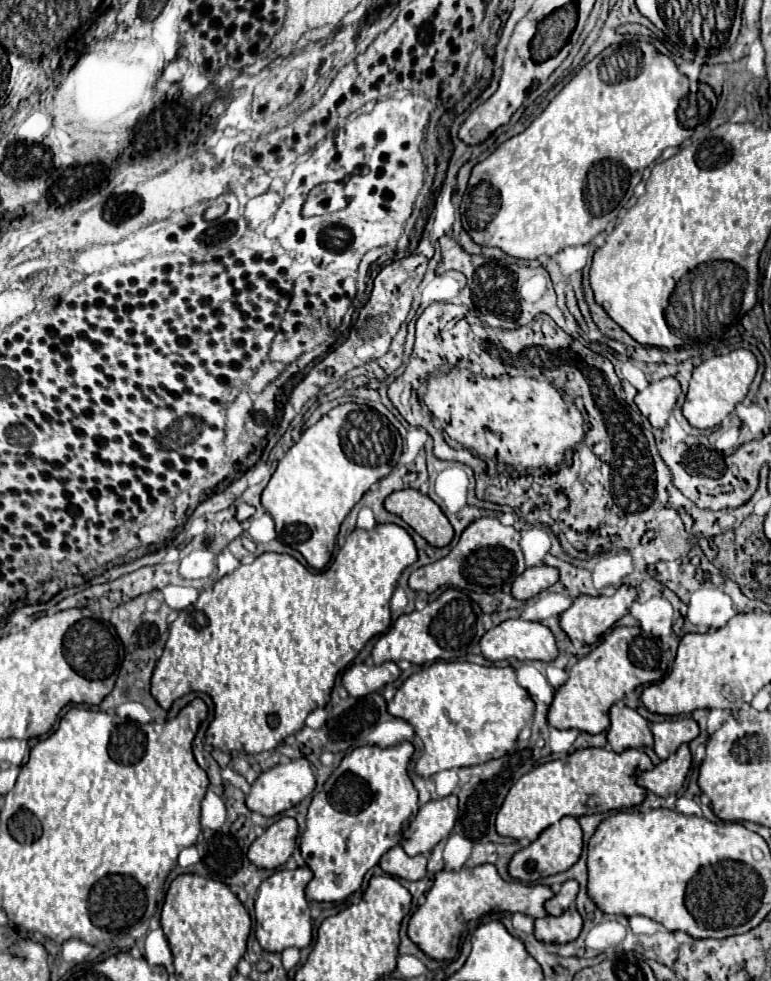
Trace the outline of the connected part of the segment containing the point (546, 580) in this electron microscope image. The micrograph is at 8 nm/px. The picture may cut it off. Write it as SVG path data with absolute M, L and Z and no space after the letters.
M537 566L527 568L523 574L519 574L511 586L511 594L517 600L529 600L535 598L539 592L551 588L557 582L559 574L557 568L551 566Z

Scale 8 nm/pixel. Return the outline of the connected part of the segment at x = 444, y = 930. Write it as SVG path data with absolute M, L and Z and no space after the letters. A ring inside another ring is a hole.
M481 864L475 868L461 868L457 872L441 870L435 874L435 882L427 892L425 904L409 920L409 938L433 960L453 960L459 950L461 930L467 920L481 918L489 912L521 912L533 918L547 916L543 904L553 896L550 886L505 882L493 864Z

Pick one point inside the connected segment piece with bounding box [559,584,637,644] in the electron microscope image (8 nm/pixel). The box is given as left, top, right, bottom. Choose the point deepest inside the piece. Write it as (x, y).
(588, 617)

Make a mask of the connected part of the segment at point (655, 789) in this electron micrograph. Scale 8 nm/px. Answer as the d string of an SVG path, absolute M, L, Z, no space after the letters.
M683 744L659 766L655 766L649 772L643 772L641 778L637 778L637 784L657 796L671 796L683 786L689 766L691 766L691 752L689 746Z

